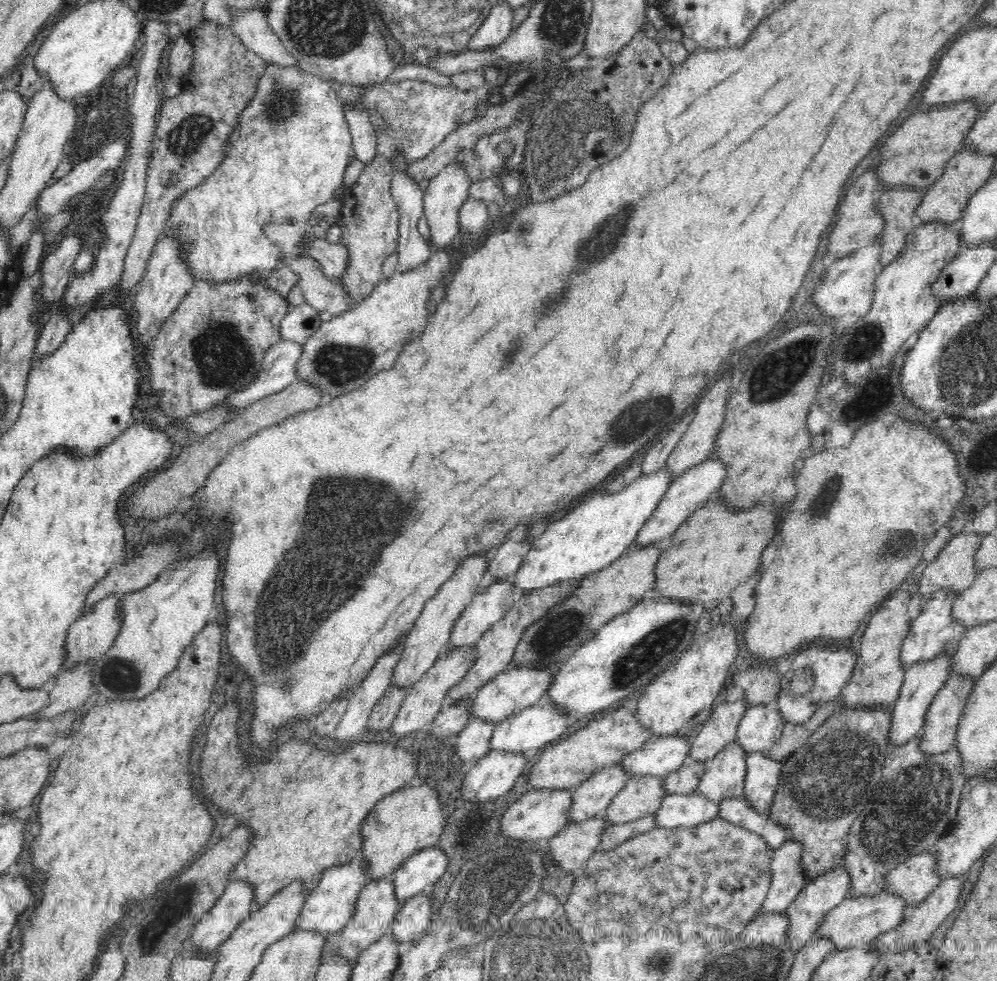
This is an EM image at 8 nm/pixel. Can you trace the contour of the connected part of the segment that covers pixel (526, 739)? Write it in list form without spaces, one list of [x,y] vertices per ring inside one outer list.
[[[543,701],[495,725],[489,738],[489,750],[499,754],[532,755],[538,749],[544,749],[544,745],[548,742],[560,738],[559,736],[566,732],[568,725],[563,714],[555,706]]]

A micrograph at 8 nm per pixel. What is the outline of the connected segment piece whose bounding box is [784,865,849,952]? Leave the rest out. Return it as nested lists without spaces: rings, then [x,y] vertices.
[[[839,865],[834,869],[818,876],[816,880],[810,880],[806,886],[800,889],[796,900],[786,908],[785,918],[788,918],[788,928],[786,928],[785,940],[787,940],[787,949],[797,952],[808,941],[815,938],[816,928],[824,922],[824,917],[828,912],[837,908],[845,898],[848,898],[849,875],[845,874],[844,868]]]

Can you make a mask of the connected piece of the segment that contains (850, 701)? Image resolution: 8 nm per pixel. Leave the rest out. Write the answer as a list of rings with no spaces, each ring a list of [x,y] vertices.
[[[898,592],[894,598],[884,600],[880,610],[868,620],[862,638],[858,640],[857,659],[850,680],[841,688],[835,702],[838,708],[852,711],[882,709],[891,714],[899,688],[904,680],[904,668],[899,664],[900,649],[908,634],[909,624],[907,607],[913,602],[909,592]]]

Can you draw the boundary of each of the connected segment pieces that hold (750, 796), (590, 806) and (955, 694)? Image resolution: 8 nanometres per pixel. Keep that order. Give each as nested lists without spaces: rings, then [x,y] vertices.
[[[752,752],[745,756],[745,775],[742,799],[757,814],[766,814],[772,804],[782,762],[770,760],[766,752]]]
[[[611,765],[589,776],[582,781],[577,787],[571,790],[571,803],[565,810],[567,823],[584,822],[594,817],[604,817],[605,808],[608,808],[611,798],[626,784],[628,780],[627,774],[621,766]]]
[[[952,676],[935,694],[935,699],[924,715],[924,724],[918,734],[917,748],[921,756],[930,758],[944,754],[953,746],[957,720],[964,712],[965,699],[972,690],[974,679]]]

